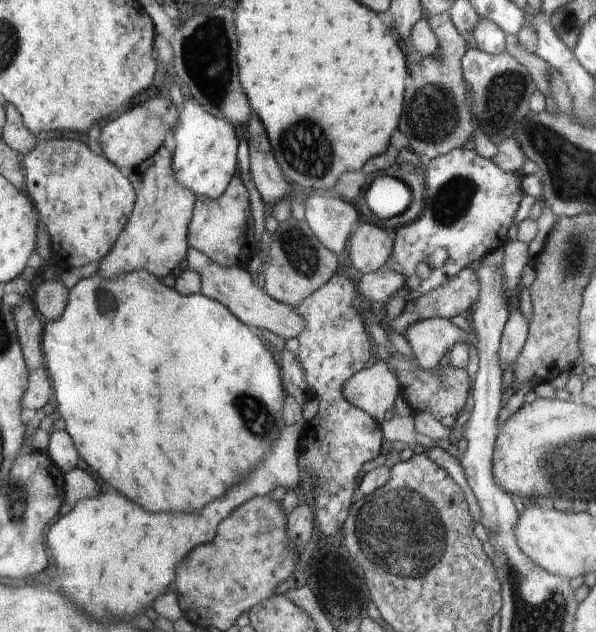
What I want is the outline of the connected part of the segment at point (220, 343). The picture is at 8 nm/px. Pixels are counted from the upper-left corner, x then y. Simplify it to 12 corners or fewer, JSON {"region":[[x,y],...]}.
{"region":[[145,270],[68,291],[43,349],[81,464],[201,512],[285,393],[227,306]]}

